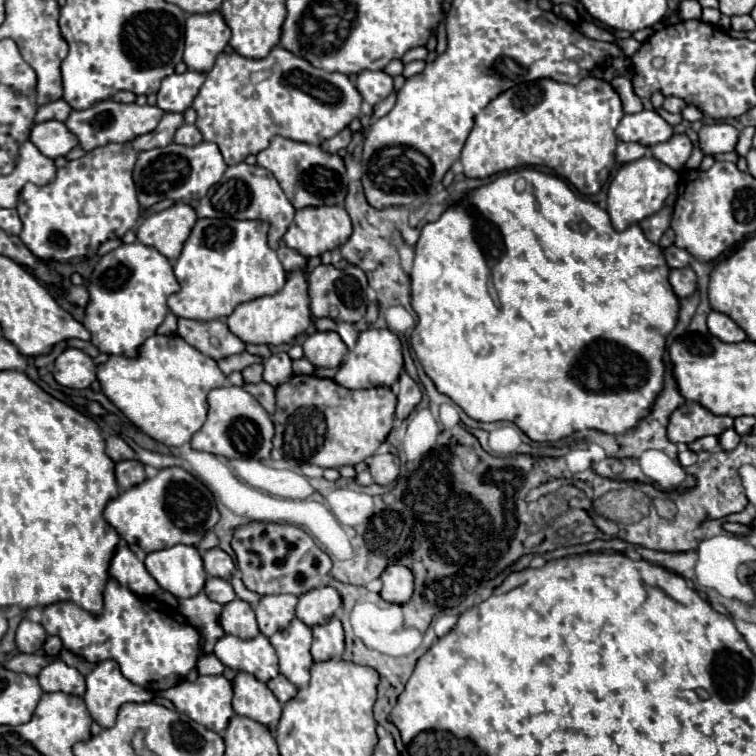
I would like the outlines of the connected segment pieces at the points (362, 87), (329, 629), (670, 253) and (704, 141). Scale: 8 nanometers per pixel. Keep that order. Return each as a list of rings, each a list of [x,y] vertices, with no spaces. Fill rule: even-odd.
[[[362,70],[356,80],[356,88],[362,94],[362,100],[368,102],[370,106],[376,106],[380,100],[384,100],[392,92],[392,76],[386,74],[384,70],[372,72],[372,70]]]
[[[338,618],[328,620],[322,626],[314,626],[314,642],[312,642],[312,656],[316,662],[340,658],[344,652],[344,630]]]
[[[668,246],[664,250],[664,256],[666,256],[666,262],[670,268],[684,268],[684,266],[688,266],[688,260],[690,260],[688,252],[680,250],[676,246]]]
[[[714,122],[704,124],[698,132],[698,148],[704,154],[720,154],[720,152],[732,152],[738,142],[738,130],[732,124],[726,122]]]

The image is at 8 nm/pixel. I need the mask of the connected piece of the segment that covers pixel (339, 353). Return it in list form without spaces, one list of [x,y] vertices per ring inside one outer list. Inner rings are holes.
[[[314,332],[312,336],[306,338],[302,348],[304,356],[314,366],[326,366],[326,368],[340,366],[344,354],[348,352],[346,344],[336,332]]]

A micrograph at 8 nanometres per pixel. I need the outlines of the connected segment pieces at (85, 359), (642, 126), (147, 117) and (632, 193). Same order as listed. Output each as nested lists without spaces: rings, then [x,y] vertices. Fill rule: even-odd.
[[[70,348],[56,358],[52,374],[56,382],[60,382],[62,386],[80,390],[88,388],[96,380],[96,366],[86,352]]]
[[[642,110],[638,114],[626,114],[616,126],[616,136],[620,140],[638,142],[644,146],[666,142],[672,134],[674,134],[672,126],[656,110]]]
[[[100,100],[86,110],[72,110],[70,116],[64,120],[64,124],[78,138],[80,146],[86,152],[90,152],[110,142],[130,142],[140,134],[152,132],[162,116],[164,112],[158,106],[150,106],[150,104],[138,106],[138,104],[120,104],[114,100]]]
[[[640,158],[630,164],[624,164],[618,174],[612,178],[608,188],[608,214],[612,220],[612,226],[616,230],[624,230],[630,224],[636,224],[644,220],[646,216],[652,216],[664,206],[664,200],[668,194],[672,194],[678,186],[678,174],[662,164],[656,158]]]

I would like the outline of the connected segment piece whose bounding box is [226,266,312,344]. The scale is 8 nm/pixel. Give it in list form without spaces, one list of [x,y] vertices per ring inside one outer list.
[[[306,266],[294,274],[288,274],[284,288],[272,296],[260,296],[256,300],[240,304],[228,318],[230,330],[242,338],[246,344],[286,344],[292,342],[298,334],[302,334],[312,318],[310,318],[310,298],[308,298],[308,278]]]

